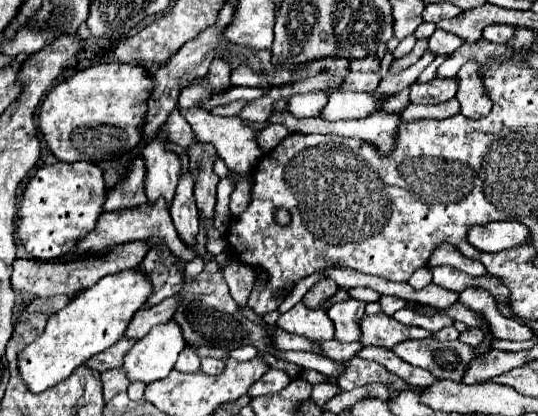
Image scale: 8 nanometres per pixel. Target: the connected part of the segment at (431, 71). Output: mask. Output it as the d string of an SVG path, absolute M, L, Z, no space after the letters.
M441 55L441 57L437 57L431 65L427 65L425 69L423 69L423 73L419 75L419 83L425 83L425 81L431 81L431 79L435 79L437 77L437 67L445 61L447 57L445 55Z

